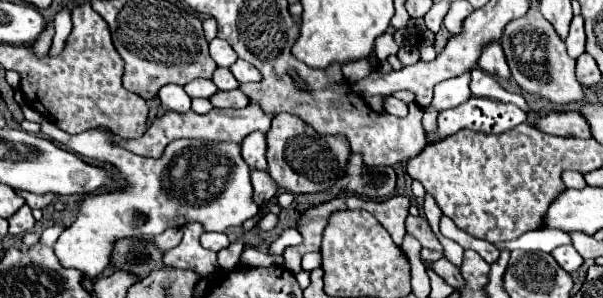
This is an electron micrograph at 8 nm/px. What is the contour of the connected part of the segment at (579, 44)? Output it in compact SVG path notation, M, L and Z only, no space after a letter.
M573 16L569 34L565 38L567 52L571 58L579 58L581 52L585 52L585 32L583 32L583 16Z

